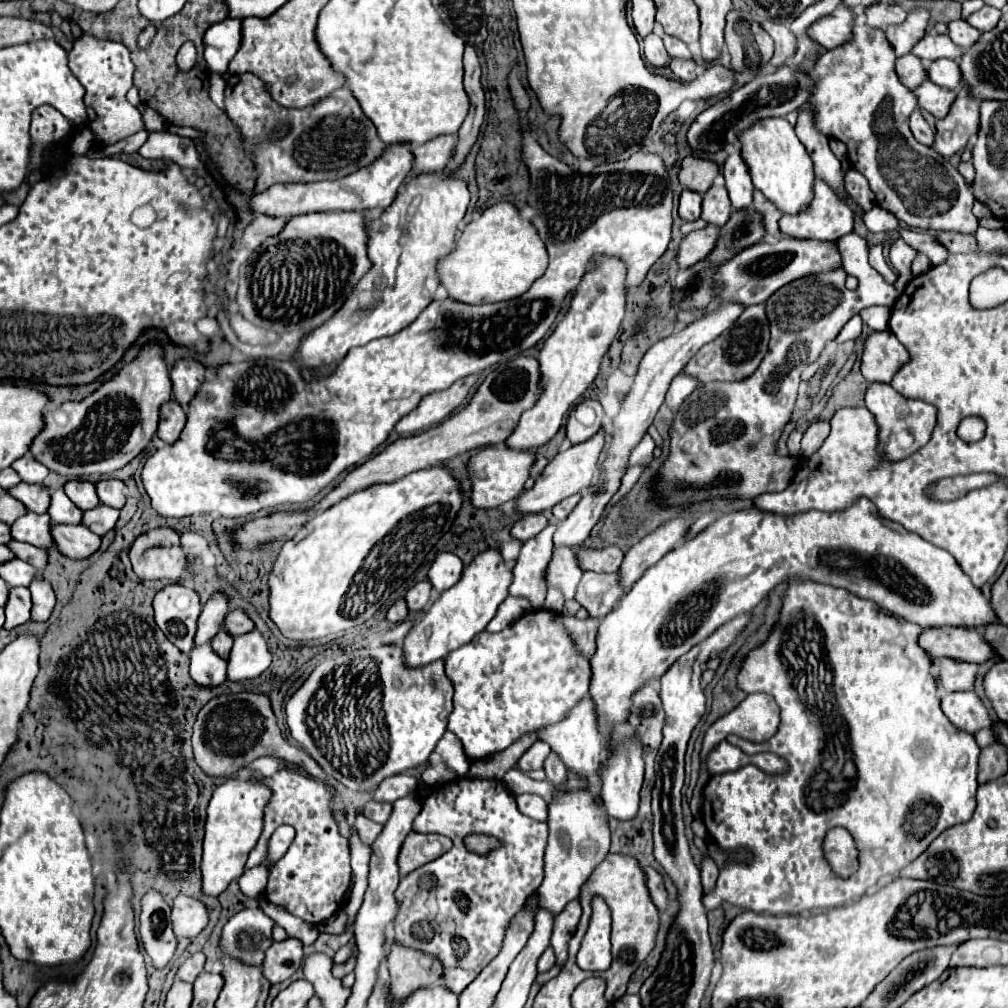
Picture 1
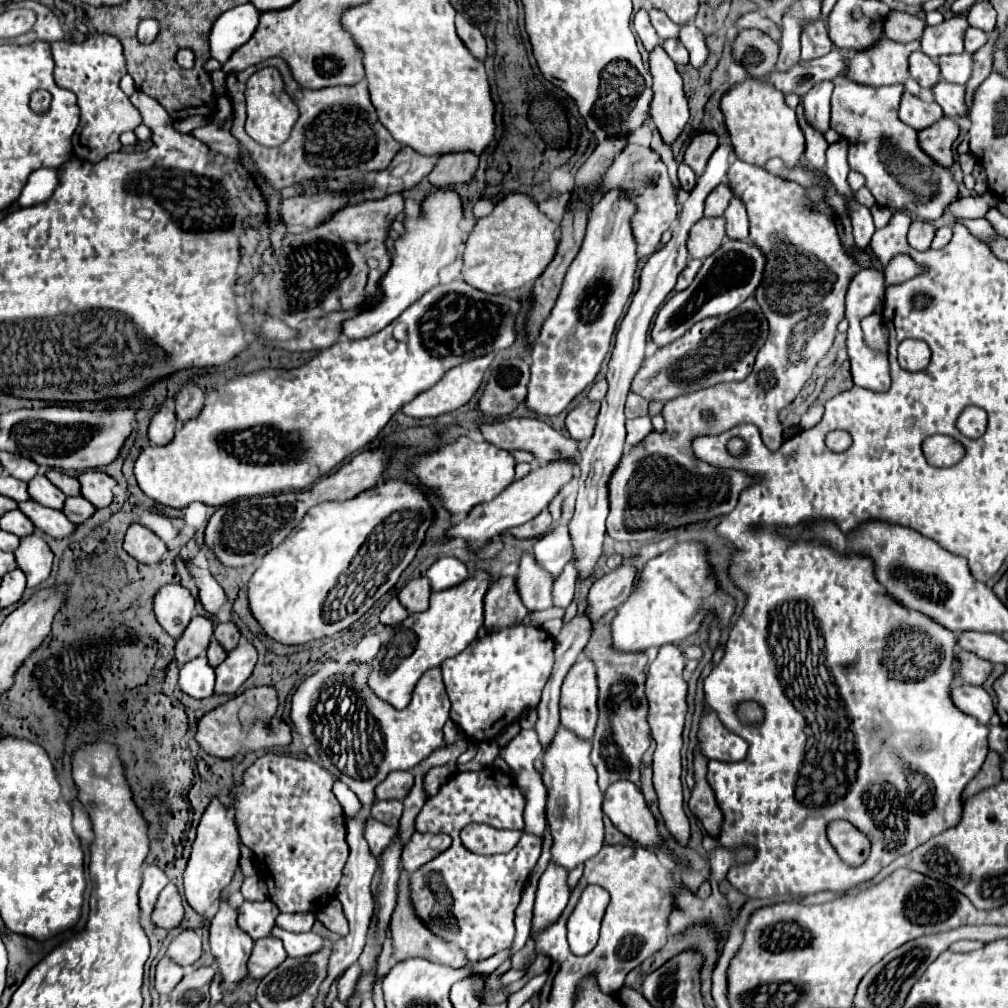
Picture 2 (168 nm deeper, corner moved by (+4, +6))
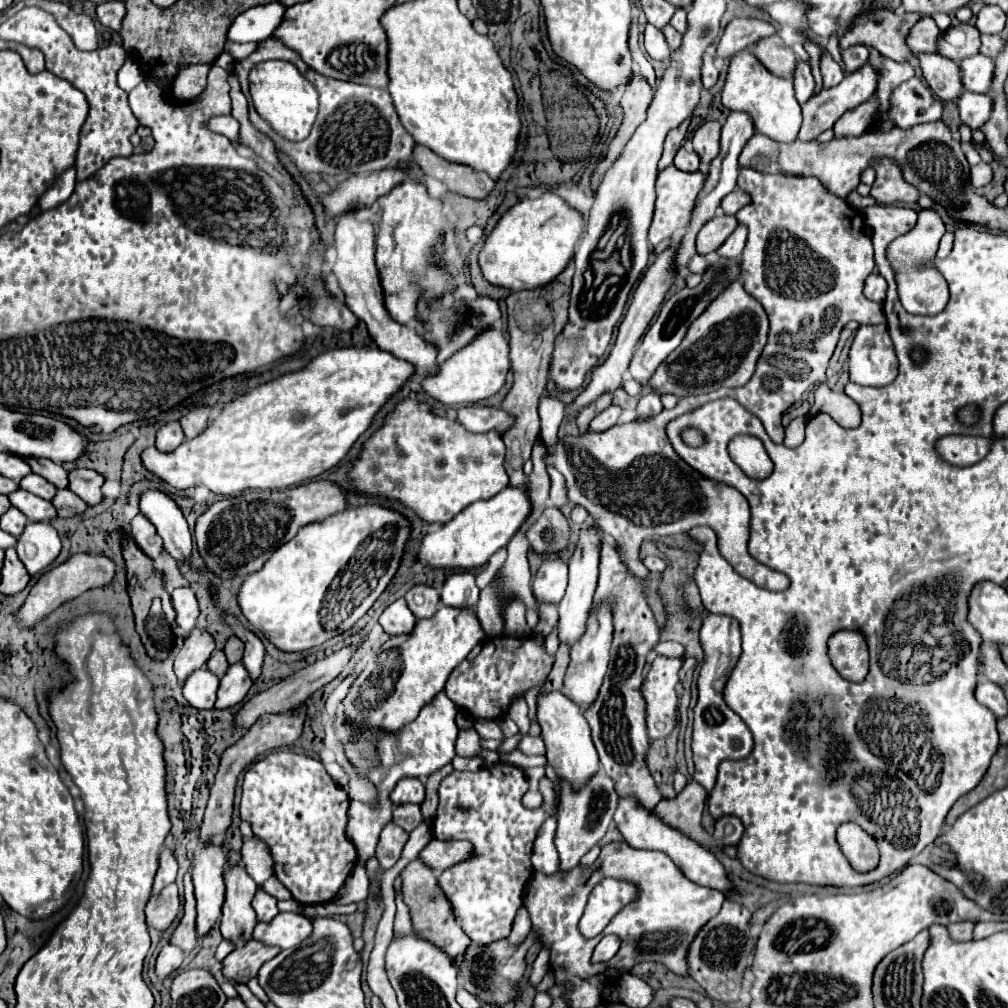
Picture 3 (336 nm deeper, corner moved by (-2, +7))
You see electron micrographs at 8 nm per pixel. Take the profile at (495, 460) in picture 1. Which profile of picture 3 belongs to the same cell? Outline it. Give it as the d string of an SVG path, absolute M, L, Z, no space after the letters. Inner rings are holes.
M404 400L386 418L384 428L380 428L362 448L360 460L354 464L350 476L356 488L368 496L386 496L398 500L406 508L412 508L426 522L450 522L458 512L476 500L490 500L500 490L504 490L510 480L504 468L506 446L498 432L474 434L468 432L460 422L442 418L430 412L420 412L418 404Z

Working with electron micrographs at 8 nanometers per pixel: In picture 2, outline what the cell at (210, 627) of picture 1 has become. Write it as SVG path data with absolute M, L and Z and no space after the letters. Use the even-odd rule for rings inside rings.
M192 617L186 631L180 635L180 639L176 641L174 647L174 659L178 665L184 665L192 659L196 659L198 655L204 655L208 649L208 643L212 639L212 621L206 617Z

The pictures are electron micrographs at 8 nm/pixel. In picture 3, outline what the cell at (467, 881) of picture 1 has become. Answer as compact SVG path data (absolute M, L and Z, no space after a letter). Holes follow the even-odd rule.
M504 762L480 768L478 772L452 772L440 784L440 806L432 830L434 838L468 840L474 848L468 860L440 872L438 884L444 888L462 930L480 946L508 938L514 916L522 906L524 886L534 874L530 864L532 842L536 830L554 812L554 790L546 776L540 780L538 790L542 794L542 806L536 810L526 808L522 804L528 792L524 770Z

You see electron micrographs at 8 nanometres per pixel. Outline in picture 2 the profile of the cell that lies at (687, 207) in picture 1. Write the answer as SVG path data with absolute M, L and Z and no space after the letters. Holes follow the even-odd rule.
M680 163L680 167L678 167L678 179L680 179L680 185L682 185L684 191L692 191L696 175L694 175L694 171L686 163Z

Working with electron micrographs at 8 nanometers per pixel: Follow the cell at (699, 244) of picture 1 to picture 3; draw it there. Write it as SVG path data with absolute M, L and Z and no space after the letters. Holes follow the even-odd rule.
M718 216L718 218L708 220L704 224L704 230L700 230L696 238L698 254L706 256L706 254L716 252L722 246L722 242L734 232L736 226L738 226L736 216Z

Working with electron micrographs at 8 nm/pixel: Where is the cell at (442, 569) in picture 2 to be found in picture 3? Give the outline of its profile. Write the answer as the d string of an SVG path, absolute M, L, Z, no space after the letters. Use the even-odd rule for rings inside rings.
M458 572L458 574L450 574L446 578L440 596L446 606L472 608L478 602L478 594L480 594L480 588L474 582L474 574Z

